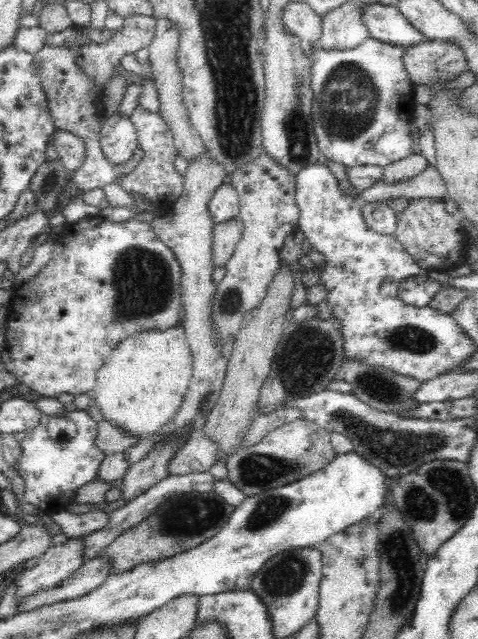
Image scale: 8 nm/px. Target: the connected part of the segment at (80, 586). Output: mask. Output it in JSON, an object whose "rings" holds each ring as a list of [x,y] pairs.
{"rings":[[[106,558],[89,559],[55,588],[27,595],[18,604],[17,612],[31,612],[41,606],[85,596],[103,584],[109,575],[110,562]]]}

